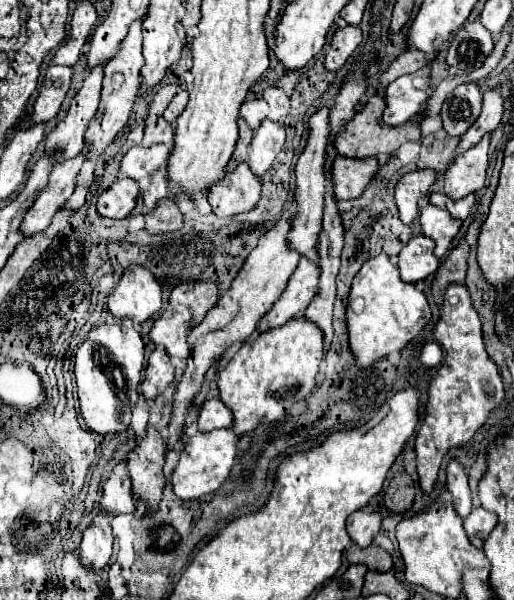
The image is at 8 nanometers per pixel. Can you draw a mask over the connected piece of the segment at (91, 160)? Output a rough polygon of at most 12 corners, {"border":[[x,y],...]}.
{"border":[[134,21],[116,59],[104,67],[102,99],[76,189],[62,209],[86,203],[96,159],[124,129],[134,107],[142,21]]}

